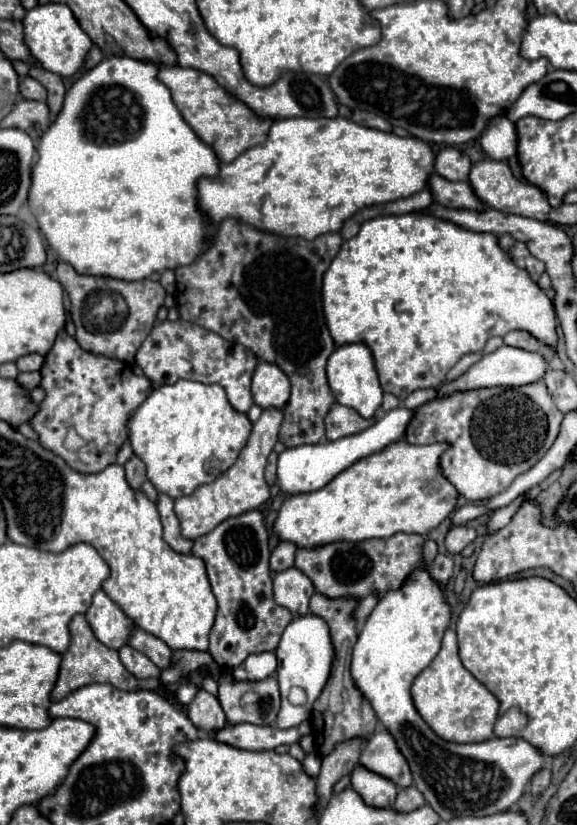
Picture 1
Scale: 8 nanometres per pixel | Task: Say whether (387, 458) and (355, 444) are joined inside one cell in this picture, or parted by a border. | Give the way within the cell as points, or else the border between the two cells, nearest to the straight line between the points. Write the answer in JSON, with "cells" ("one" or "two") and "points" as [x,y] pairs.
{"cells":"two","points":[[294,495],[320,490],[333,480],[337,474],[349,468],[357,460],[366,458],[375,452],[380,452],[389,444],[404,439]]}

